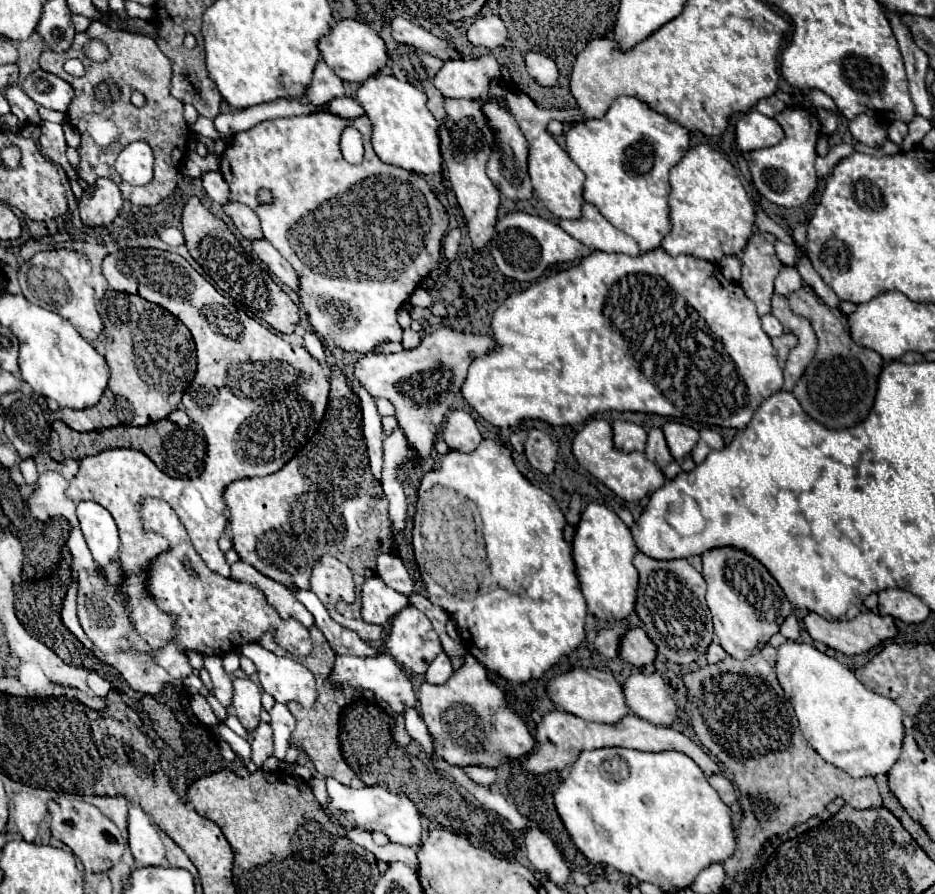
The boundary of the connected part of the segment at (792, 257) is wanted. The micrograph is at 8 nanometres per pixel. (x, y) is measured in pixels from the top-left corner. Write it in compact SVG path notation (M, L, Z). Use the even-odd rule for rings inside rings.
M776 242L776 256L786 266L796 266L796 250L800 250L800 246L788 246L784 242Z

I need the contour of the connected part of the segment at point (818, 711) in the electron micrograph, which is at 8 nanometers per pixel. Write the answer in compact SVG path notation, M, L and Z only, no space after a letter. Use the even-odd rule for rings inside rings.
M782 644L776 674L806 742L826 762L854 778L888 774L900 756L904 738L902 708L894 700L866 690L852 670L810 644Z

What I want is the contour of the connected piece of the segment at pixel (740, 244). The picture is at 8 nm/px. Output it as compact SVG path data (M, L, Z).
M708 144L690 148L682 162L672 168L670 184L672 232L660 242L666 254L690 254L698 260L718 264L722 258L744 250L752 236L756 212L738 172L720 152L712 150Z

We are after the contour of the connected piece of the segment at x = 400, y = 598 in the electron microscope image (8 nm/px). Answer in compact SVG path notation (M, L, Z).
M380 576L366 578L362 586L362 620L368 624L386 624L394 610L408 606L408 598L384 584Z

